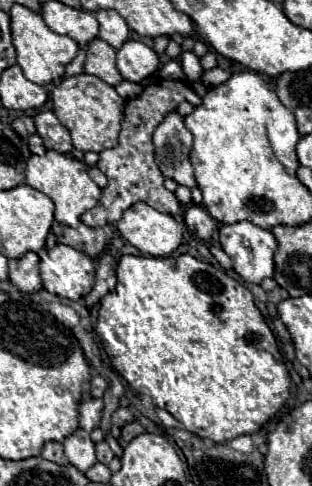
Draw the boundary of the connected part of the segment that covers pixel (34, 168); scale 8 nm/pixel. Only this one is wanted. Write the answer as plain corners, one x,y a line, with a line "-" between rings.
48,150
44,156
32,156
26,166
26,184
44,192
46,196
52,198
56,210
54,218
66,226
78,226
80,216
94,208
100,200
100,188
92,182
92,178
86,172
86,164
76,160
70,154
60,154

